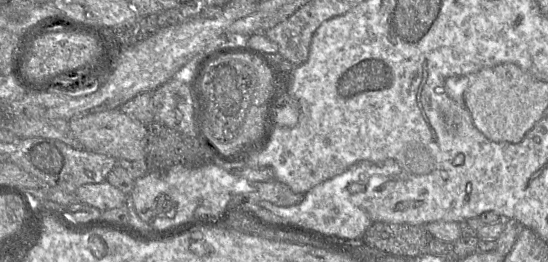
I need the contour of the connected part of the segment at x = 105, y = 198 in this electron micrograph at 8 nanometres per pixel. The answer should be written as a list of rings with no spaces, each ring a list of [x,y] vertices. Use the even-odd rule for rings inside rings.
[[[106,180],[101,183],[84,184],[75,194],[83,203],[98,208],[99,210],[111,210],[127,203],[128,196],[112,186]]]

